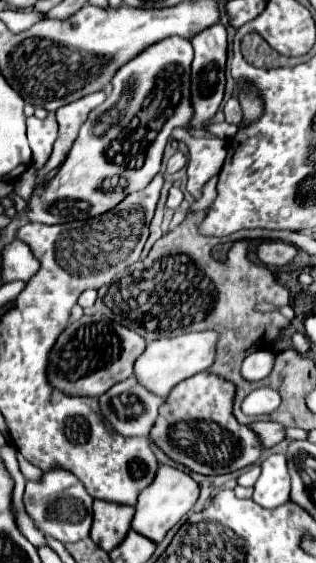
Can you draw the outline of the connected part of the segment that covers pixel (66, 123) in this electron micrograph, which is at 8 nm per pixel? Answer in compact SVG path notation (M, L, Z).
M104 91L100 93L92 93L88 97L82 97L66 107L62 107L60 111L56 111L56 121L58 121L58 139L54 143L52 155L48 157L46 165L42 169L38 169L36 179L42 181L44 175L48 175L52 169L56 169L58 165L62 165L62 161L66 159L66 153L70 151L80 125L86 121L86 115L90 113L92 107L98 107L104 101Z

